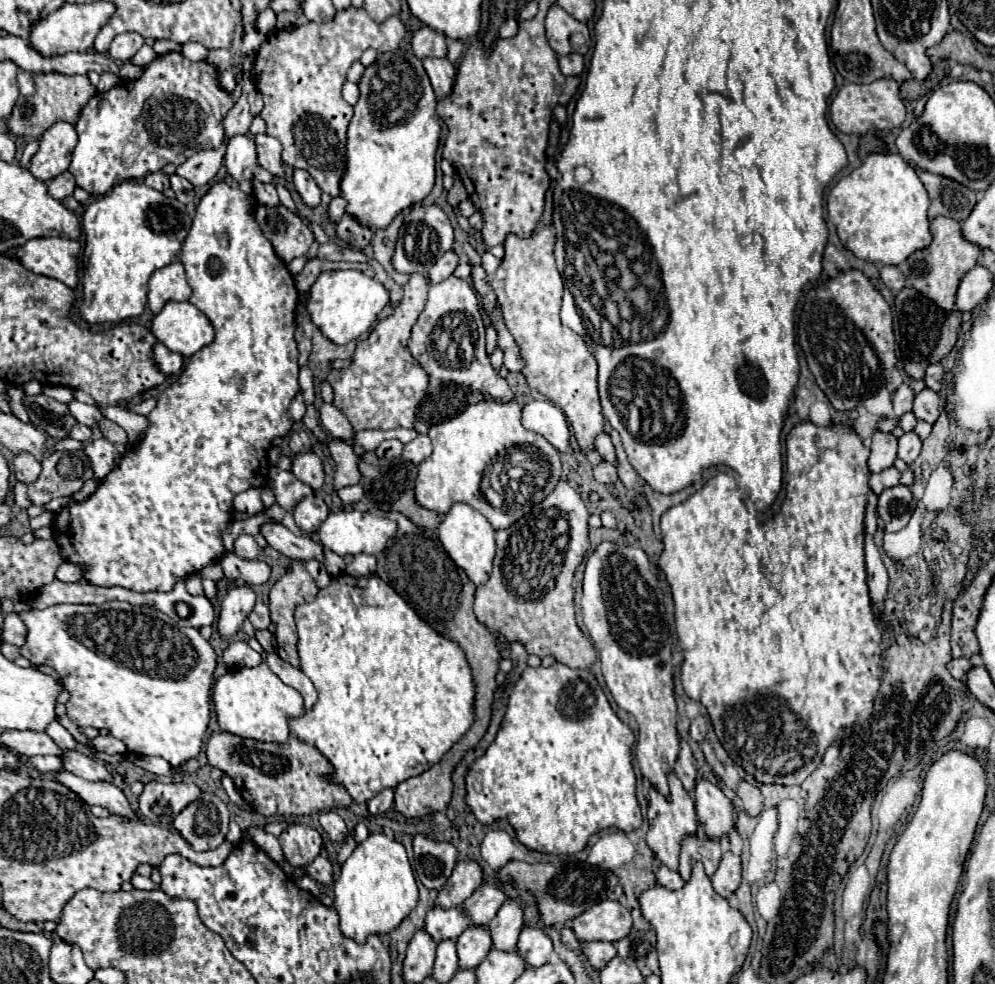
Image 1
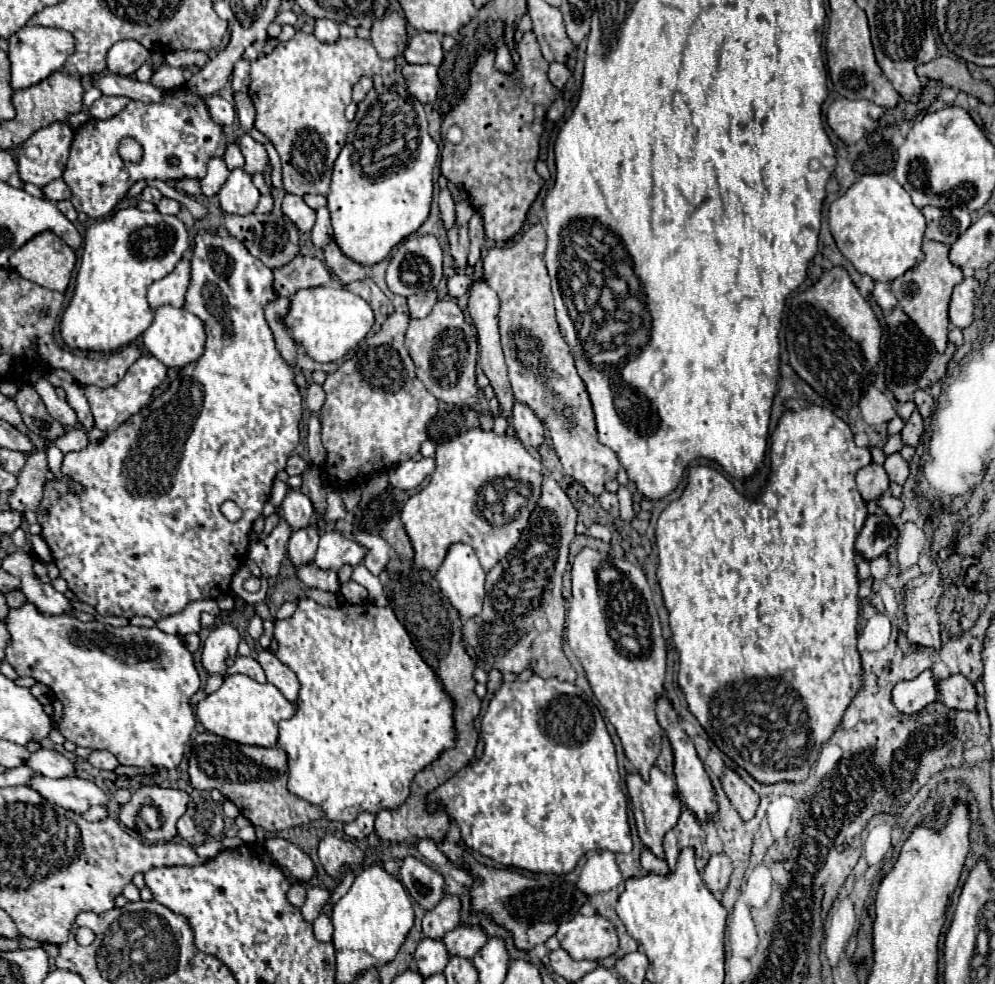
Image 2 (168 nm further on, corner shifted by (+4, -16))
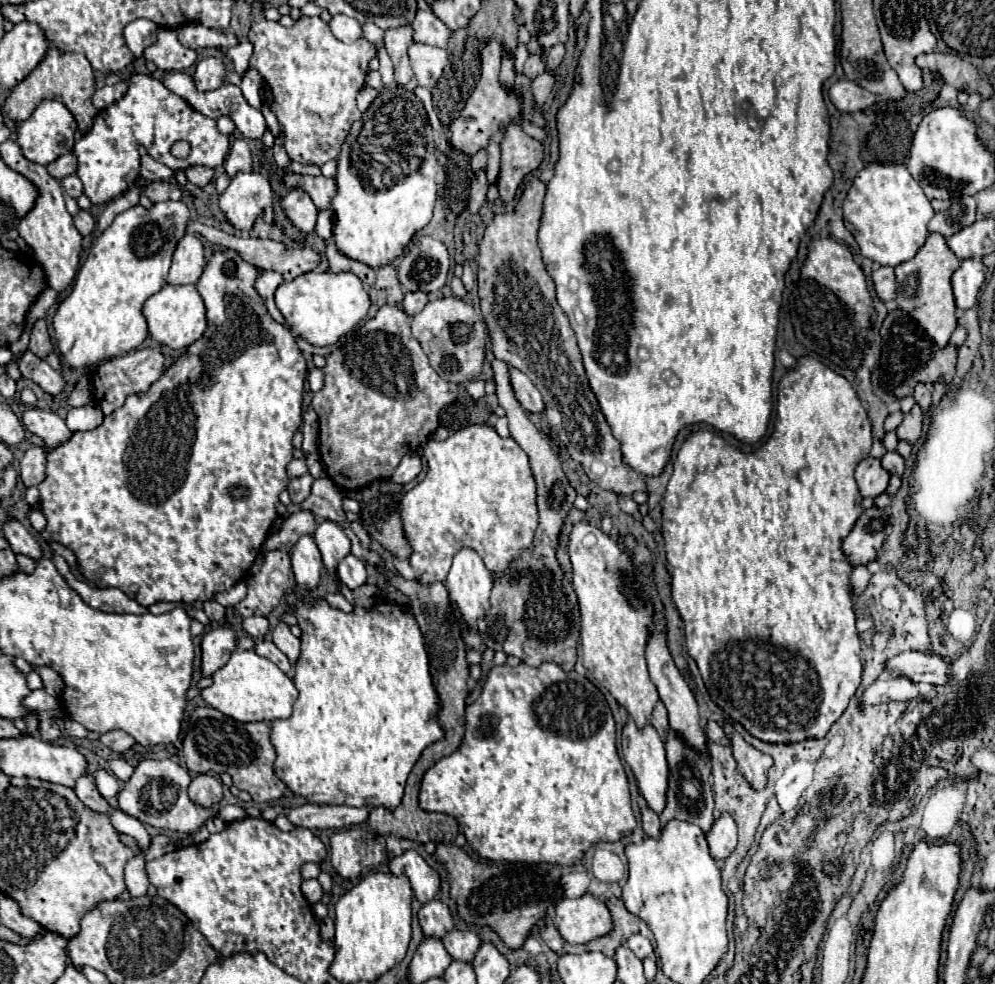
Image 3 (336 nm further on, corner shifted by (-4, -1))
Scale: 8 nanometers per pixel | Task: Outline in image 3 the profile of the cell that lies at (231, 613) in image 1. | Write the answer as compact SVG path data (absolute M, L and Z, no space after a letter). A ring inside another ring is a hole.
M221 625L205 633L201 641L201 671L203 675L213 675L221 669L231 653L237 649L237 637L233 625Z

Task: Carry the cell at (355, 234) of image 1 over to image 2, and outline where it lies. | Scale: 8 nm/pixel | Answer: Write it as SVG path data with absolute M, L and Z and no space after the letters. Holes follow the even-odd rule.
M335 242L327 244L327 248L323 248L323 254L325 254L325 264L329 266L331 274L335 274L343 286L349 286L351 282L365 278L367 270L361 264L355 264L353 260L343 256L343 252L339 250Z

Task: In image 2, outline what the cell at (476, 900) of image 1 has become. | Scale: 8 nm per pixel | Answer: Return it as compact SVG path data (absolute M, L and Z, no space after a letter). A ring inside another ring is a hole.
M457 926L453 932L443 936L443 944L449 952L449 956L459 956L471 960L479 948L487 942L487 934L481 928L467 928L467 926Z

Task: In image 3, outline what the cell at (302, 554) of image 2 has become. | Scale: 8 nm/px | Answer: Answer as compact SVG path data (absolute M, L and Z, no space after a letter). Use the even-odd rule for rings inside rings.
M303 535L291 549L291 565L295 573L295 581L305 587L313 589L319 583L319 573L323 567L319 547L315 545L313 535Z

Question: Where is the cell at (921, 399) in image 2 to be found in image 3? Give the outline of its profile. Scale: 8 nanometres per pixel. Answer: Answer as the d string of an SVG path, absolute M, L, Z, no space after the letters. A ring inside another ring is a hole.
M919 383L919 385L915 387L915 391L913 391L913 397L915 397L915 401L921 405L923 413L927 413L927 409L929 409L929 405L931 405L931 387Z

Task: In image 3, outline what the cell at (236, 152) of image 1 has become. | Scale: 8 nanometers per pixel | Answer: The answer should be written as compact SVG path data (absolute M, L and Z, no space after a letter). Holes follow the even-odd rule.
M255 171L237 173L221 195L219 207L235 227L251 229L265 205L271 203L271 195L271 185L265 175Z

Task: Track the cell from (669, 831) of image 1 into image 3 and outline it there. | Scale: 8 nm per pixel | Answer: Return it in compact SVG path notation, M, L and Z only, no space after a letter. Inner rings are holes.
M629 721L623 727L623 757L629 763L637 783L639 783L639 791L643 795L643 799L647 801L649 809L655 813L661 813L665 809L667 803L667 781L669 781L669 765L667 765L667 755L665 755L665 743L661 741L661 737L657 735L657 731L647 725L645 729L637 729L633 721Z

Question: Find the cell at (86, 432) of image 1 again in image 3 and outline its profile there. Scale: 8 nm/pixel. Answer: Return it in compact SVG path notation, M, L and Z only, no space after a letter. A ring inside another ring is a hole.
M85 405L79 409L71 409L65 423L73 433L91 431L103 423L103 411L99 409L99 405Z

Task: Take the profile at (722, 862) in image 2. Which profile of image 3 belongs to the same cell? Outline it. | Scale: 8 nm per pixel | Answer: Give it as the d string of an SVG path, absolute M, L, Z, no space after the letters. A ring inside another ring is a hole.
M723 813L715 821L711 831L707 833L707 843L709 843L713 859L717 859L717 861L725 861L735 851L735 847L737 847L737 825L735 825L731 815Z

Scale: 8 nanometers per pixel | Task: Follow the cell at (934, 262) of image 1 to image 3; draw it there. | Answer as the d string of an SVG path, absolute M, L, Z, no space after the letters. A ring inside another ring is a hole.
M929 233L927 243L919 249L919 253L911 261L905 261L895 267L897 305L919 321L919 325L935 339L939 349L949 343L949 337L957 327L955 297L951 293L951 275L959 265L961 259L949 249L945 237L939 233Z

